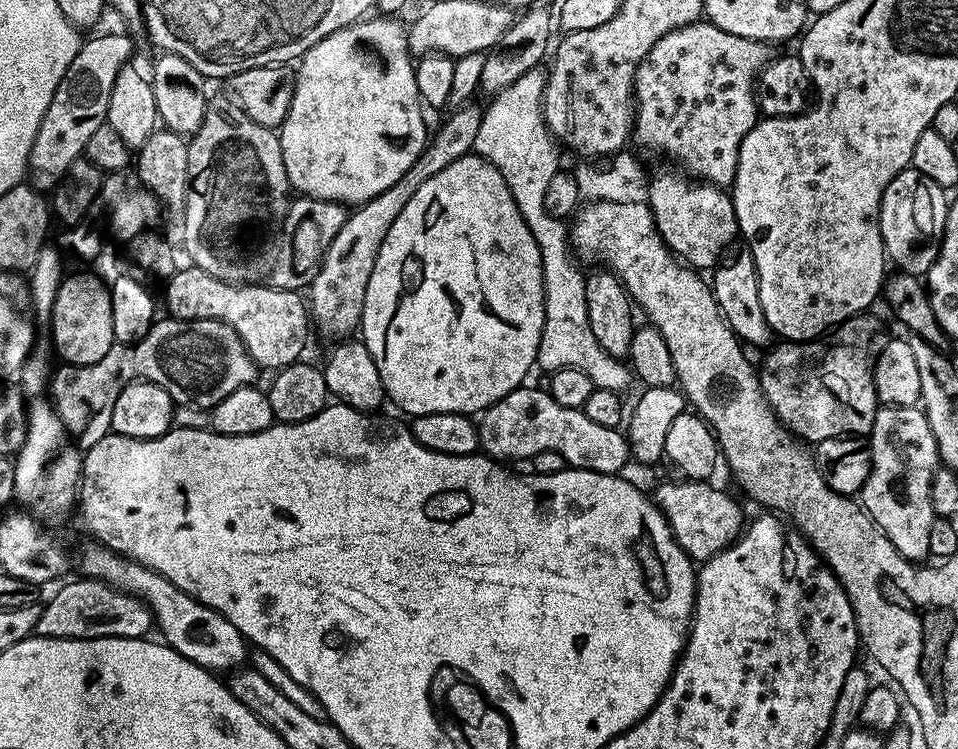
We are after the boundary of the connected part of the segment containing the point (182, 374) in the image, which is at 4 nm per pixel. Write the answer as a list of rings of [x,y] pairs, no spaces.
[[[175,318],[157,319],[152,329],[134,344],[113,343],[112,348],[98,362],[93,364],[64,364],[53,371],[50,376],[50,399],[60,421],[69,433],[77,436],[79,447],[87,450],[112,432],[112,415],[114,402],[127,384],[136,380],[149,380],[166,390],[177,405],[197,404],[204,410],[211,410],[215,404],[222,402],[226,394],[234,394],[243,384],[255,385],[258,366],[246,350],[242,338],[226,322],[217,320],[178,320]]]

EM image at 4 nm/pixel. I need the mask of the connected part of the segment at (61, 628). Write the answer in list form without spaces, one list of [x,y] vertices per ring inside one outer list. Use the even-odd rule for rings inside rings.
[[[79,578],[64,584],[40,609],[35,635],[46,638],[93,640],[94,638],[144,638],[153,631],[152,612],[137,596],[119,592],[101,580]]]

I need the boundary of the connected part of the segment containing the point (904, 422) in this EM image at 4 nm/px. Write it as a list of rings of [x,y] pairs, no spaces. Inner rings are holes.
[[[880,406],[870,433],[872,465],[858,496],[870,518],[905,558],[913,562],[929,559],[930,526],[937,519],[932,505],[932,479],[941,467],[934,430],[919,406]]]

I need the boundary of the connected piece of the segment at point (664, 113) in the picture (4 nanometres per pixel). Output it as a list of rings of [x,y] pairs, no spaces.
[[[697,22],[687,24],[678,30],[670,30],[670,34],[664,34],[650,46],[650,54],[642,58],[638,70],[634,74],[632,83],[632,95],[634,97],[634,140],[637,140],[644,148],[649,148],[652,152],[661,152],[664,156],[669,156],[672,160],[677,160],[679,167],[685,173],[699,178],[701,181],[714,184],[717,186],[731,185],[732,180],[736,177],[738,170],[738,154],[742,146],[742,138],[750,134],[750,130],[755,126],[758,119],[758,109],[756,106],[756,78],[768,61],[773,59],[774,52],[771,47],[754,38],[738,38],[738,34],[726,34],[726,30],[718,30],[718,26],[707,22]]]

